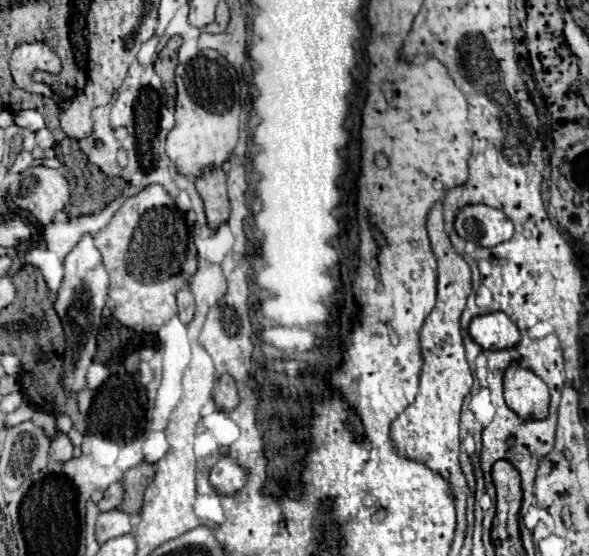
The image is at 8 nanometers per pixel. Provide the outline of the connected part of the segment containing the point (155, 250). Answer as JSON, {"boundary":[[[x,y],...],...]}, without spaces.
{"boundary":[[[150,184],[138,194],[130,196],[118,212],[112,216],[108,226],[104,226],[96,238],[96,248],[102,252],[104,266],[110,274],[110,292],[108,292],[108,302],[106,306],[112,310],[112,316],[128,326],[142,326],[148,330],[158,330],[164,326],[172,316],[178,314],[178,304],[176,304],[176,294],[182,290],[192,274],[198,270],[198,250],[192,240],[192,230],[184,218],[184,212],[178,210],[176,200],[168,194],[168,190],[160,184]]]}

